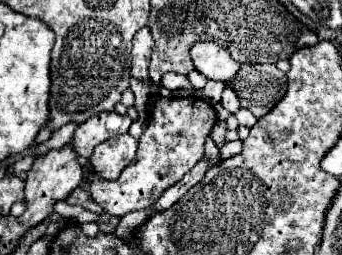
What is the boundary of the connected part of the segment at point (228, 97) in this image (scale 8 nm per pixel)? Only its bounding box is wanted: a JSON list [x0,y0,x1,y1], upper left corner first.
[221,87,239,115]

